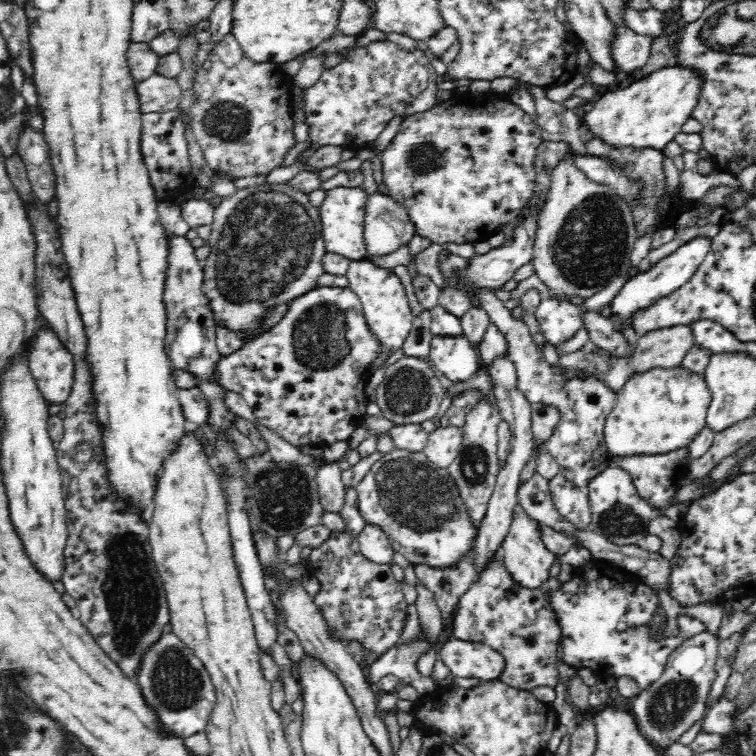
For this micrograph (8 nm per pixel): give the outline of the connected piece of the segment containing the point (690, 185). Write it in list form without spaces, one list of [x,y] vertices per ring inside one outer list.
[[[685,151],[683,157],[684,169],[680,175],[680,202],[692,202],[701,200],[710,188],[716,186],[731,186],[741,190],[741,184],[728,172],[719,169],[712,175],[704,176],[697,171],[698,160],[700,155],[698,152],[693,153]]]

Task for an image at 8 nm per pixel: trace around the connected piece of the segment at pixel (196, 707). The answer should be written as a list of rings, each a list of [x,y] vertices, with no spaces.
[[[164,632],[147,646],[135,670],[134,682],[138,684],[147,708],[153,712],[163,738],[173,736],[184,740],[205,732],[218,702],[217,691],[202,660],[178,634]]]

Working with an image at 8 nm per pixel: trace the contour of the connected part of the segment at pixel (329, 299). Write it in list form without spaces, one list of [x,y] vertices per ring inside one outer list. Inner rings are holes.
[[[316,286],[316,288],[297,296],[290,304],[288,314],[280,320],[280,324],[276,324],[274,328],[270,328],[268,332],[261,334],[259,337],[243,341],[242,348],[236,350],[234,354],[228,356],[220,356],[213,368],[213,378],[224,388],[225,391],[234,391],[242,395],[242,398],[252,408],[256,420],[271,428],[278,436],[287,440],[296,447],[302,445],[312,445],[314,447],[330,446],[339,440],[348,440],[353,430],[363,424],[366,415],[366,406],[369,403],[364,388],[368,383],[368,379],[372,373],[372,362],[378,357],[380,351],[379,344],[368,330],[366,319],[363,315],[362,305],[359,302],[359,296],[352,292],[350,288],[344,287],[328,287]]]

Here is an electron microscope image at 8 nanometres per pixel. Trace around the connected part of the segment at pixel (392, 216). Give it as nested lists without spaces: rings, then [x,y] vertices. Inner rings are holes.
[[[367,194],[364,204],[363,239],[368,256],[386,256],[406,246],[416,236],[404,204],[388,194]]]

